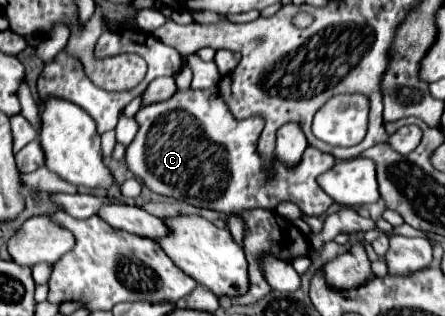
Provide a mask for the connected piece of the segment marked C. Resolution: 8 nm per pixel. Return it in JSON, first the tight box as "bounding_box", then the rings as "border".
{"bounding_box":[125,89,335,215],"border":[[[205,89],[205,91],[177,91],[171,99],[153,103],[149,107],[139,109],[135,115],[139,123],[139,131],[129,143],[125,151],[125,165],[131,173],[135,173],[151,191],[191,203],[195,207],[207,207],[215,211],[223,211],[227,215],[241,213],[245,209],[275,209],[281,201],[295,203],[305,215],[321,215],[329,209],[333,199],[321,191],[317,177],[329,171],[335,165],[335,157],[329,153],[321,153],[313,147],[309,147],[301,159],[301,163],[293,169],[285,169],[277,159],[273,159],[275,177],[267,179],[263,173],[263,161],[257,157],[257,139],[265,127],[265,119],[261,115],[253,115],[249,119],[237,121],[223,99],[217,95],[217,89]]]}

